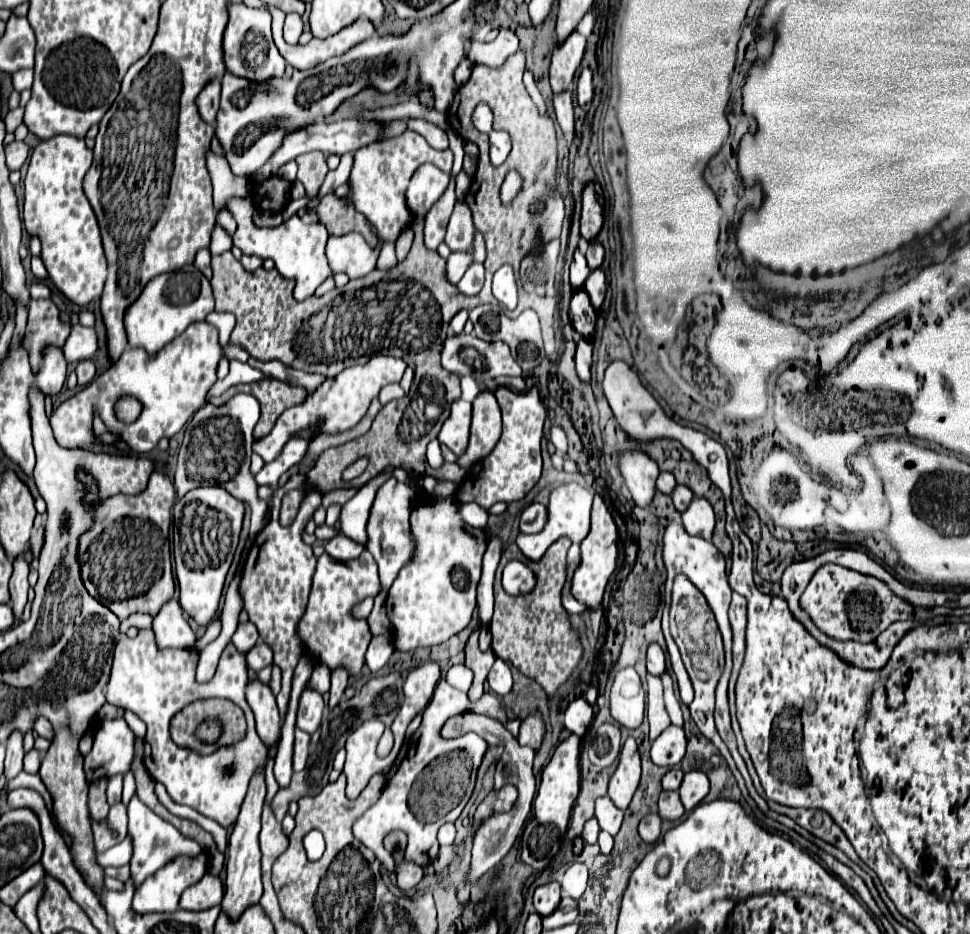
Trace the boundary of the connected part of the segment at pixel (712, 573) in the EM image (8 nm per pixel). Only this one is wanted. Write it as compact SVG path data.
M676 519L670 521L664 529L664 539L662 539L662 559L664 559L664 567L672 569L672 577L676 577L678 573L684 573L706 597L706 601L712 605L712 611L718 619L718 629L722 633L724 639L724 649L726 649L726 657L732 657L730 653L730 639L732 639L732 631L730 631L730 621L728 621L728 605L730 605L730 595L732 589L728 585L728 575L726 575L726 563L722 553L710 543L704 541L700 537L692 537L686 533L684 525Z

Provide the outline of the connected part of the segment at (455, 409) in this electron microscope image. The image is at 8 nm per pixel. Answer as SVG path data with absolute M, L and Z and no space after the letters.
M458 399L452 403L452 413L442 425L442 431L438 435L438 441L444 443L450 451L456 455L462 455L468 447L468 435L470 435L470 415L472 405L464 399Z

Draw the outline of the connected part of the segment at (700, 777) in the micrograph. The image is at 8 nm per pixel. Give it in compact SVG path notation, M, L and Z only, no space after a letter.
M690 771L684 775L684 781L678 789L680 797L682 797L682 805L686 807L686 811L692 811L696 805L702 803L702 799L708 795L708 777L704 777L704 773L700 771Z

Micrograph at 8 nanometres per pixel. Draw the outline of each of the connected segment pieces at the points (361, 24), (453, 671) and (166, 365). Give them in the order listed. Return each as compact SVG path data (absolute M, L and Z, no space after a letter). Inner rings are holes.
M268 5L264 9L272 15L272 35L274 35L274 43L278 47L280 55L284 57L288 65L292 65L296 70L312 69L312 67L324 63L326 59L330 59L334 55L342 55L344 51L348 51L356 43L366 41L368 37L372 37L376 33L374 25L368 19L358 19L356 23L352 23L346 29L342 29L334 37L312 39L304 47L300 47L300 45L288 45L284 41L284 37L282 37L284 13L280 9L268 7Z
M464 664L452 666L446 673L446 679L464 692L468 692L473 681L473 673Z
M206 321L200 323L192 323L180 337L176 337L174 341L170 341L164 349L160 349L154 355L144 353L144 349L126 349L120 359L116 363L112 363L100 377L96 377L86 389L82 389L80 393L76 393L74 397L70 397L68 401L64 401L60 407L56 407L50 415L50 423L56 435L56 441L62 447L70 447L70 449L80 449L82 445L100 445L100 441L94 437L92 433L92 423L94 423L94 413L100 413L100 419L104 421L104 425L108 427L110 433L118 435L128 447L130 451L142 455L152 451L158 441L162 437L174 437L184 423L206 403L206 393L210 391L210 387L216 383L216 367L218 361L222 357L222 347L218 343L218 333L216 327L208 325ZM120 395L138 395L140 403L142 403L142 415L136 423L124 425L116 419L114 415L114 403Z

